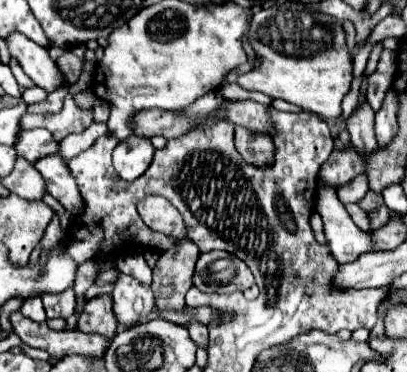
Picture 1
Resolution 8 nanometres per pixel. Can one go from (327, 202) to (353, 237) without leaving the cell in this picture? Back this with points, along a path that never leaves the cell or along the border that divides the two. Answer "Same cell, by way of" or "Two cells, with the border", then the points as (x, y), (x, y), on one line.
Same cell, by way of (344, 220)

